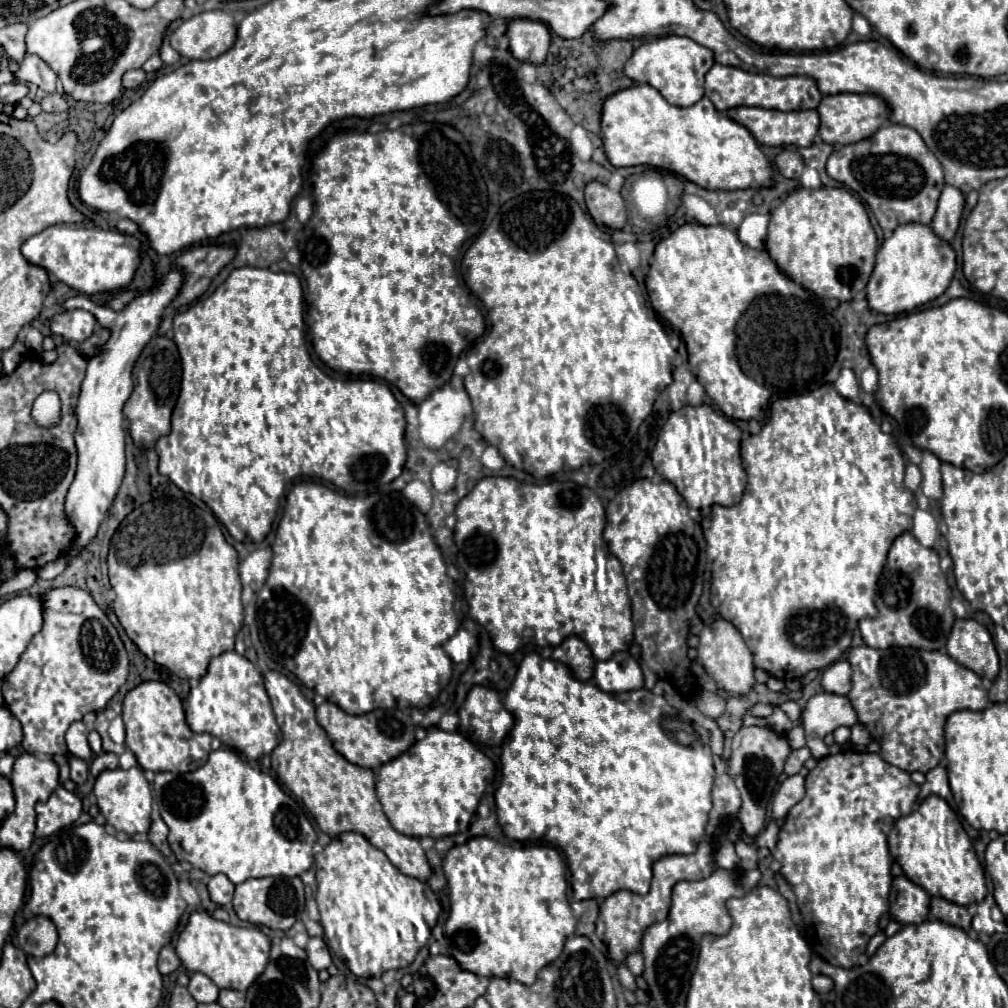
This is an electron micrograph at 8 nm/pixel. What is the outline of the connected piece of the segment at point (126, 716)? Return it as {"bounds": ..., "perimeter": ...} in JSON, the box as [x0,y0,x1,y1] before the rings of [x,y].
{"bounds":[122,681,212,773],"perimeter":[[[146,681],[134,687],[124,699],[122,719],[126,723],[126,747],[136,755],[142,769],[188,773],[208,761],[212,737],[208,733],[198,735],[186,725],[180,697],[162,681]]]}

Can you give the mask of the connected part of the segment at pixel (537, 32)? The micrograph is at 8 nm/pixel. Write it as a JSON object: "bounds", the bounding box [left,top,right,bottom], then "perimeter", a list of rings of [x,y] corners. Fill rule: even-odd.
{"bounds":[508,19,550,63],"perimeter":[[[512,19],[508,23],[510,51],[520,61],[544,63],[550,47],[550,29],[536,19]]]}

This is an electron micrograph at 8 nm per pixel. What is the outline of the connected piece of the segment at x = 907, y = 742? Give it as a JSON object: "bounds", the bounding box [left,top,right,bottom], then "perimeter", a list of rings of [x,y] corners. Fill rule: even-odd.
{"bounds":[848,645,988,773],"perimeter":[[[868,645],[852,647],[848,651],[848,663],[852,665],[852,689],[848,699],[858,715],[858,723],[868,729],[872,739],[880,745],[880,757],[900,767],[906,773],[928,773],[938,767],[944,755],[944,723],[946,717],[958,709],[982,711],[988,707],[988,695],[984,691],[982,679],[958,665],[946,651],[924,651],[912,647],[890,647],[890,649],[872,649]]]}

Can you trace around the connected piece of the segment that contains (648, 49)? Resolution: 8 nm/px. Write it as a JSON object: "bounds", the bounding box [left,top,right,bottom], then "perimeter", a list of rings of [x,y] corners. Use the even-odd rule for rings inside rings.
{"bounds":[624,35,714,107],"perimeter":[[[668,35],[650,43],[640,45],[634,55],[626,61],[624,73],[636,83],[648,83],[656,87],[662,97],[678,107],[688,107],[704,95],[704,75],[714,65],[712,51],[692,41],[690,37]]]}

